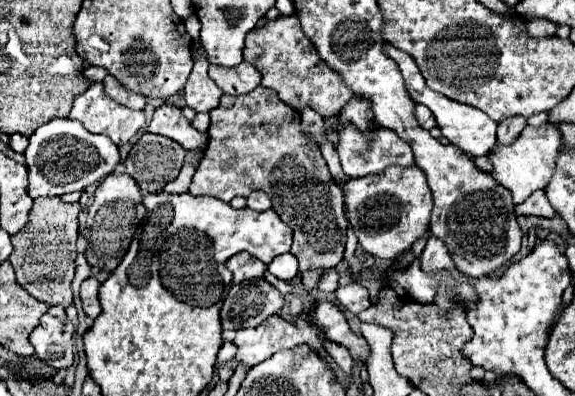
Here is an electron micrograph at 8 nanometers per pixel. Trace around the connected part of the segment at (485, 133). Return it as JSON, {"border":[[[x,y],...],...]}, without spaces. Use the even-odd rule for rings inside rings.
{"border":[[[387,45],[383,51],[385,51],[385,55],[389,55],[389,57],[399,65],[399,69],[401,69],[401,73],[403,73],[403,79],[405,79],[405,89],[407,89],[407,93],[411,95],[411,99],[413,99],[415,103],[423,103],[425,107],[431,109],[431,113],[433,113],[433,117],[435,117],[435,121],[437,121],[437,127],[441,129],[443,137],[445,137],[449,143],[457,145],[459,149],[463,149],[465,153],[475,155],[475,157],[477,157],[477,155],[485,155],[485,153],[491,151],[491,147],[495,145],[495,131],[497,131],[497,125],[495,125],[493,119],[489,119],[483,111],[479,111],[479,109],[475,109],[475,107],[471,107],[471,105],[457,103],[457,101],[447,99],[445,95],[437,93],[437,91],[431,91],[431,89],[425,85],[425,79],[423,79],[421,71],[419,71],[419,67],[417,67],[417,63],[413,61],[411,55],[405,55],[403,51],[395,49],[393,45]]]}

